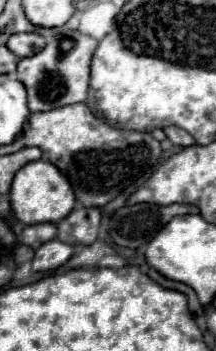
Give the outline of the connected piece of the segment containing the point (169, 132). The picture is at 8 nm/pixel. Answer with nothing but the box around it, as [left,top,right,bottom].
[163,125,195,147]

